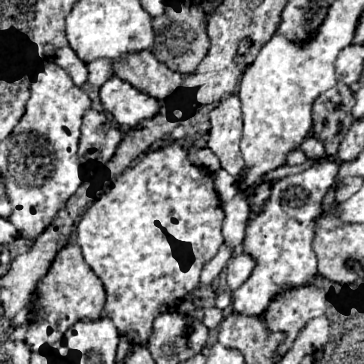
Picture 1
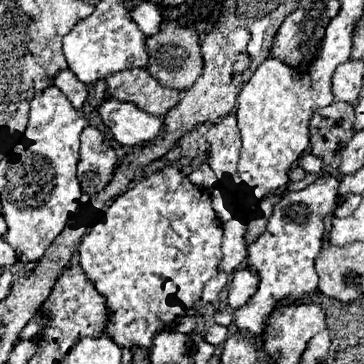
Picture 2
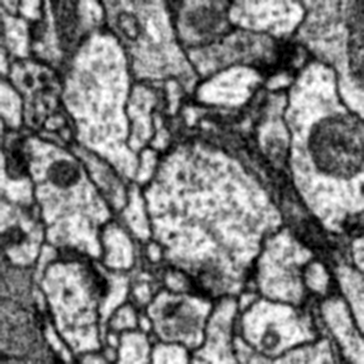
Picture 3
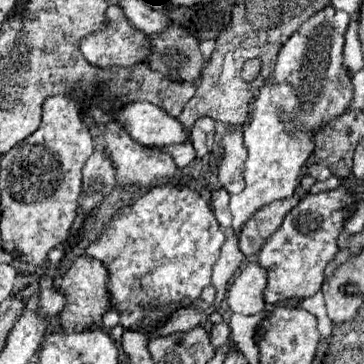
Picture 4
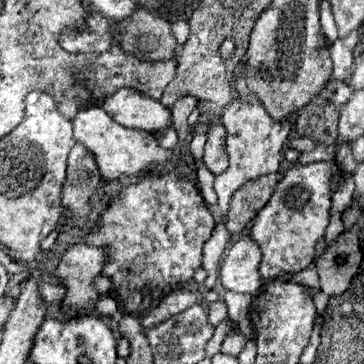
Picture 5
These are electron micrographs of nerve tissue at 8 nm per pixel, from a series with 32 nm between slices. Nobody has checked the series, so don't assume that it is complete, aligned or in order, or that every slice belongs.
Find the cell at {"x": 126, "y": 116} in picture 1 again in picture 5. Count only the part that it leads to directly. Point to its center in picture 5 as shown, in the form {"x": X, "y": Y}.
{"x": 130, "y": 108}

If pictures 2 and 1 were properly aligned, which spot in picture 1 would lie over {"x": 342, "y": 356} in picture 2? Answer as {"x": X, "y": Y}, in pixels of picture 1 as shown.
{"x": 340, "y": 339}

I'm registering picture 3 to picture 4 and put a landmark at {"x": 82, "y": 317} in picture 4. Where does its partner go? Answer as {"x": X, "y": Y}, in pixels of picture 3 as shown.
{"x": 279, "y": 285}

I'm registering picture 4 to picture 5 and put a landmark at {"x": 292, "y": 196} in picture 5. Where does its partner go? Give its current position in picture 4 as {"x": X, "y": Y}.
{"x": 304, "y": 221}

